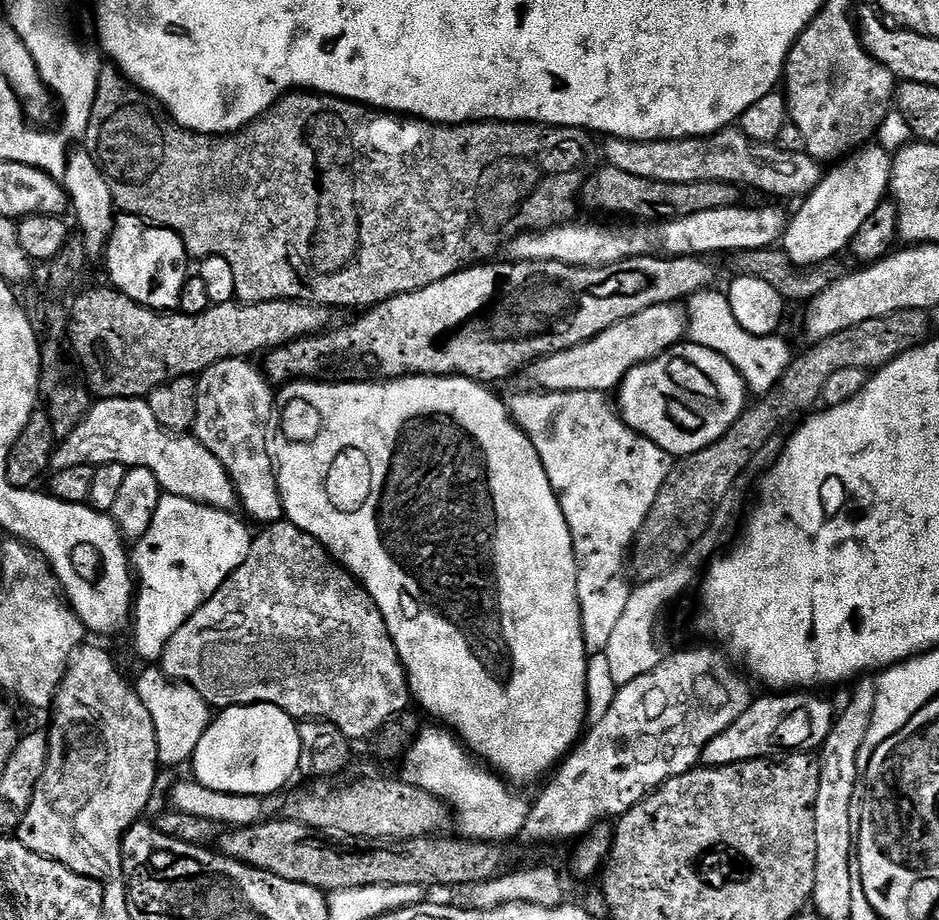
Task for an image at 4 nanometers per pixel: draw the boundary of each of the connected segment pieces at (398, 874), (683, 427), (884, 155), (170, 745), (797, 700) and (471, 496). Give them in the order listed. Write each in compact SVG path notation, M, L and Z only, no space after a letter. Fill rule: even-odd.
M269 818L245 828L225 831L218 848L223 855L238 862L286 878L286 882L314 886L325 894L370 886L418 886L431 890L441 884L444 888L456 888L459 884L471 886L494 880L505 871L503 843L444 835L409 840L342 840L325 836L296 820Z
M681 342L672 345L667 352L653 356L625 373L618 385L620 418L629 424L639 436L650 438L657 444L661 453L672 455L672 458L683 458L718 442L730 426L742 415L746 407L746 385L736 369L722 354L710 350L695 342Z
M872 142L857 149L842 163L821 177L819 186L802 201L796 214L787 221L780 247L800 267L815 267L833 259L840 250L851 245L854 234L866 218L885 201L891 187L892 159L879 143Z
M156 666L146 669L137 680L134 680L134 687L142 698L142 706L146 706L154 722L159 763L187 765L202 734L206 734L208 725L214 719L213 709L204 701L202 694L198 694L198 690L194 690L186 683L168 679Z
M784 690L779 694L764 695L768 696L762 697L761 700L760 697L753 699L748 709L738 718L734 718L734 722L730 726L726 726L726 730L722 730L717 736L710 738L710 742L706 742L706 746L700 754L701 765L709 768L721 768L747 760L772 758L777 754L816 750L823 745L825 738L828 737L832 729L834 711L832 712L831 706L822 697L816 696L820 694L812 690Z
M401 376L395 380L358 380L355 382L321 382L319 380L297 380L283 385L278 392L278 424L280 420L280 436L284 444L275 445L274 463L276 465L276 481L280 487L280 501L284 507L287 523L298 526L306 534L310 534L327 552L332 555L336 563L342 565L351 576L356 577L364 589L374 598L378 610L388 627L390 638L400 655L404 672L408 675L408 691L411 699L416 700L433 716L433 721L439 722L445 729L451 730L458 737L461 744L472 753L477 761L483 762L491 771L499 774L505 781L516 784L528 784L539 778L543 772L559 765L564 757L576 747L581 739L587 719L587 664L589 653L585 650L582 638L582 620L580 603L576 593L576 559L572 535L566 526L566 518L562 514L562 506L558 502L556 492L550 486L550 478L546 478L546 470L542 466L542 458L538 458L538 450L530 442L530 438L519 428L509 412L507 403L499 400L491 392L487 383L471 380L465 376Z

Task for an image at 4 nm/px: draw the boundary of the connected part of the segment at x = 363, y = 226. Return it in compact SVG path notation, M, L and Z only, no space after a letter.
M108 66L105 72L103 69L99 73L92 113L88 115L86 148L106 178L112 203L121 213L139 216L141 220L158 228L177 232L189 257L226 258L226 262L230 262L230 270L234 270L235 299L245 304L261 304L267 300L302 300L309 304L323 304L333 310L367 310L384 303L391 296L416 292L454 274L461 266L475 261L477 257L487 257L484 255L494 251L499 244L500 247L507 245L513 236L567 221L571 217L568 215L572 212L572 199L578 196L582 188L580 167L584 164L584 152L580 149L580 140L576 137L579 135L575 128L553 128L547 124L523 122L430 124L427 120L385 114L363 104L353 104L351 100L339 100L337 96L322 96L307 90L297 90L280 97L273 108L238 132L226 136L202 136L198 132L187 132L159 111L151 112L147 104L150 104L149 97L135 87L131 80L126 79L123 72Z

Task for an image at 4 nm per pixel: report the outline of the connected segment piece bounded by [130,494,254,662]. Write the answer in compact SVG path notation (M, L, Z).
M161 495L150 530L135 541L130 556L138 577L132 631L140 657L159 661L177 630L228 581L231 572L246 562L254 536L248 533L249 525L237 516L181 496Z

